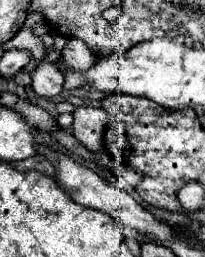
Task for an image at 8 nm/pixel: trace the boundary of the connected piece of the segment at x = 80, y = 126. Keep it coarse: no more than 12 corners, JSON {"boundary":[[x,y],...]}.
{"boundary":[[76,107],[72,133],[90,153],[102,151],[110,115],[98,107]]}

